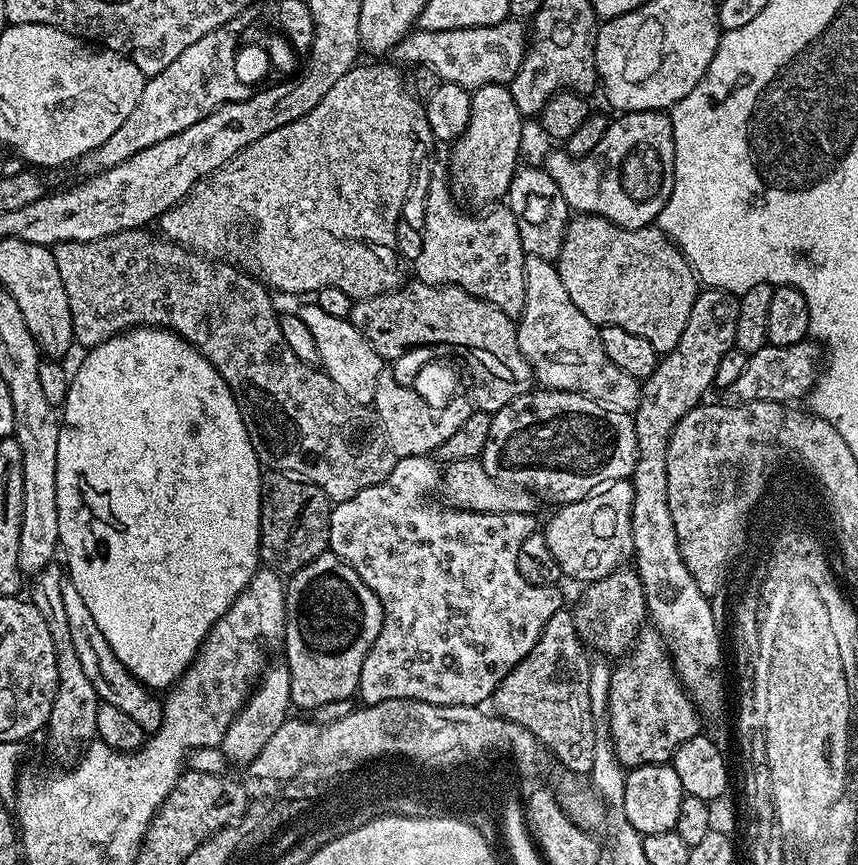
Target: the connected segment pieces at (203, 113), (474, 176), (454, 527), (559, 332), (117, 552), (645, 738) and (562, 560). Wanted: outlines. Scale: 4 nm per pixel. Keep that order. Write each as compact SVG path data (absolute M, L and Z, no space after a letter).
M244 14L235 16L229 24L198 38L194 46L186 46L186 50L182 50L166 70L147 77L142 96L126 122L106 142L79 158L78 166L84 174L110 170L138 154L138 150L146 150L146 146L154 146L154 142L162 142L162 138L170 138L194 126L194 122L206 118L223 104L248 100L253 87L244 85L234 74L235 54L242 40L240 31L247 26L248 18Z
M488 84L472 92L470 122L451 145L452 161L446 169L450 187L461 201L473 200L476 204L492 206L507 197L510 182L521 163L524 124L525 117L520 115L518 106L514 106L514 98L505 85Z
M431 455L427 456L402 456L397 459L390 474L382 482L354 494L354 498L341 500L333 507L330 518L330 538L328 547L338 558L342 558L356 571L358 578L374 590L376 597L380 599L380 605L384 611L382 630L370 646L366 654L366 662L362 662L362 674L358 696L365 705L386 702L387 700L417 700L418 702L430 702L431 704L470 704L483 705L483 700L491 701L496 694L496 688L530 654L534 642L542 634L546 622L550 622L550 614L561 611L560 588L550 584L531 584L522 578L518 572L518 546L530 538L534 530L533 517L529 514L490 514L489 512L469 512L467 508L454 508L443 503L435 504L432 501L432 491L435 493L440 487L442 468Z
M525 255L526 306L518 317L516 337L522 354L532 367L535 383L544 390L577 392L596 400L606 410L635 413L640 405L641 385L630 374L618 370L602 350L600 328L574 306L555 263Z
M147 326L130 328L127 332L121 332L119 336L110 337L109 340L102 342L97 348L91 349L85 356L88 357L81 362L80 369L71 373L68 397L66 397L62 405L62 419L60 421L60 433L58 434L58 482L56 483L56 489L58 490L58 534L60 535L62 560L64 556L65 562L68 563L68 572L66 568L67 579L74 586L74 590L78 590L78 594L85 602L87 609L90 610L91 617L94 618L94 622L98 624L98 628L102 630L103 637L109 643L110 650L117 656L118 661L122 662L122 666L130 672L134 679L140 681L146 689L159 690L158 688L164 688L163 690L168 690L171 689L172 685L180 679L182 673L195 660L198 650L202 646L206 634L210 634L214 622L218 622L218 618L222 618L222 614L226 614L226 610L230 610L234 598L238 598L238 594L243 591L257 569L261 567L260 482L262 479L262 465L256 456L254 446L250 442L250 434L242 422L242 414L238 410L238 402L234 402L234 394L230 390L230 386L226 386L222 374L218 374L216 367L196 347L190 342L186 342L172 329L150 328Z
M645 627L636 635L632 647L612 668L610 694L608 695L608 725L612 735L612 745L625 769L646 766L647 764L667 764L678 750L682 741L701 735L702 717L692 702L684 683L676 675L676 668L668 650L665 637L655 627Z
M631 479L611 484L569 504L561 504L542 528L546 542L558 561L561 573L572 580L591 582L609 576L633 559L632 507L634 490Z

